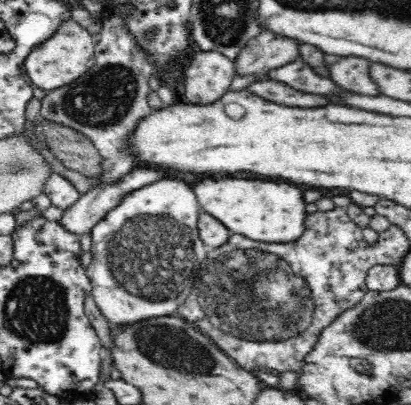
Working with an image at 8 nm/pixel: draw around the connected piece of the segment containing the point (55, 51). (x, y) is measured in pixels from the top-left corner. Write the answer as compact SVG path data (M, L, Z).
M71 19L69 22L62 23L51 39L44 41L31 51L25 60L24 67L29 73L29 78L37 87L49 89L49 91L63 87L75 81L77 77L81 77L85 71L89 71L95 65L93 47L96 41L96 36Z

